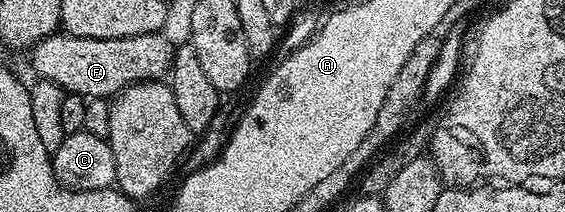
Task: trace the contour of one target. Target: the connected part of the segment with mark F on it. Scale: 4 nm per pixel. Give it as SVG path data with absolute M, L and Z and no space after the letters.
M65 32L49 34L43 42L37 42L32 48L34 54L30 62L38 73L39 79L55 82L60 89L67 94L79 94L81 98L104 98L113 99L126 86L137 82L152 82L162 80L170 73L170 66L174 63L174 51L176 46L165 38L164 34L141 34L140 36L124 36L112 40L96 40L95 38L81 38Z

